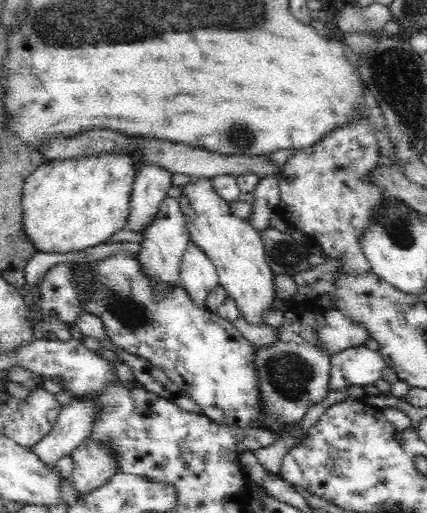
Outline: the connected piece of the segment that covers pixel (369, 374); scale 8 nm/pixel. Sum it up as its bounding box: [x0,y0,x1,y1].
[330,345,385,392]

